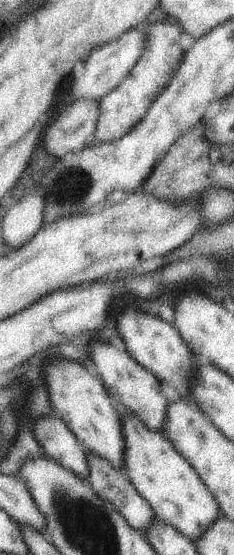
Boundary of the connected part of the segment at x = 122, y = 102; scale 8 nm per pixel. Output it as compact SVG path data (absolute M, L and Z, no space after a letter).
M159 22L145 27L148 28L147 31L144 30L144 34L148 34L148 42L144 47L144 54L117 88L101 98L101 115L95 135L90 138L87 145L117 141L128 134L145 117L159 96L167 91L181 66L181 59L185 53L179 44L181 28L177 22Z

